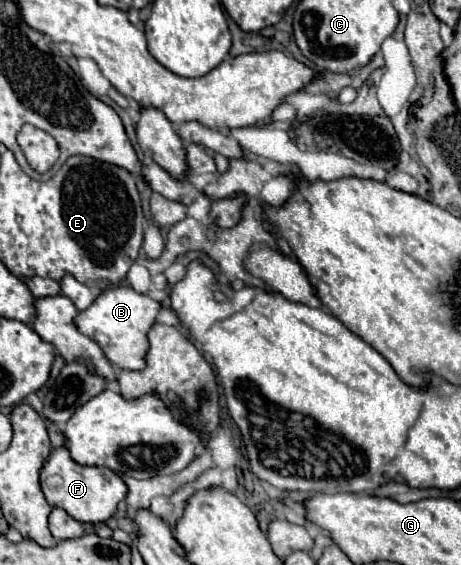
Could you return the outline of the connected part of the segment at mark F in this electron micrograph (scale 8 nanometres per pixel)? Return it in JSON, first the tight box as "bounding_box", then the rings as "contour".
{"bounding_box":[41,447,127,525],"contour":[[[65,447],[51,451],[45,467],[41,469],[41,487],[51,507],[59,507],[79,523],[91,525],[107,521],[127,495],[127,487],[117,473],[109,471],[107,467],[83,467],[79,463],[73,463]]]}

